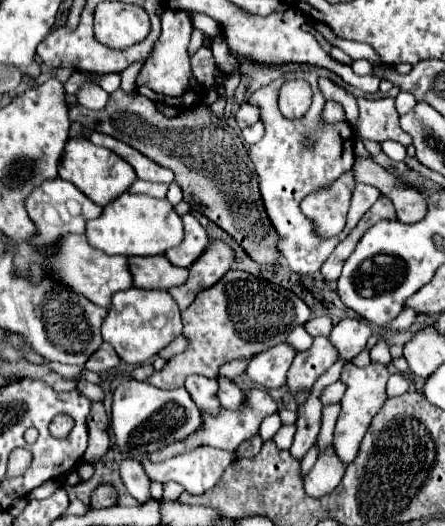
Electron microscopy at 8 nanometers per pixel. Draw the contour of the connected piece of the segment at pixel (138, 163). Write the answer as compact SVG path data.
M93 132L89 136L89 140L97 146L105 146L109 150L113 150L115 154L119 154L121 158L125 158L137 172L137 178L141 180L149 180L149 182L163 182L163 184L171 184L173 182L173 172L155 164L153 160L149 160L147 156L143 156L141 152L135 152L135 148L123 144L121 140L115 140L113 136L101 134L101 132Z

